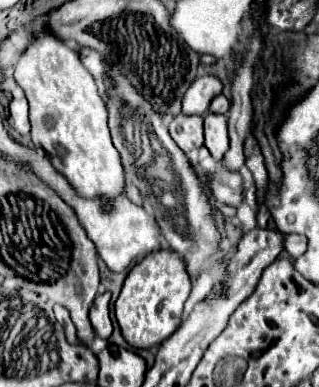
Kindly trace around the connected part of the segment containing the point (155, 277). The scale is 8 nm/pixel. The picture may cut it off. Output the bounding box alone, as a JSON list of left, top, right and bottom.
[114,250,190,350]

